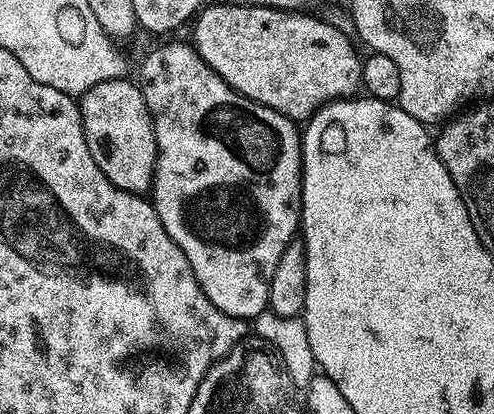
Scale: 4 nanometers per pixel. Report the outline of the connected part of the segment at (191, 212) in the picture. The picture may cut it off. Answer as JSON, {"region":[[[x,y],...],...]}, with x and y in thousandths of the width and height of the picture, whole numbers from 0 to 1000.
{"region":[[[342,101],[336,111],[318,111],[285,150],[285,188],[281,205],[289,222],[289,242],[298,251],[298,271],[306,271],[306,290],[314,309],[318,341],[318,401],[310,411],[306,486],[330,551],[338,551],[338,570],[362,589],[370,618],[387,638],[395,657],[395,676],[411,696],[419,725],[435,734],[460,763],[482,773],[510,773],[524,758],[538,756],[545,737],[545,698],[557,667],[557,645],[565,640],[565,618],[603,572],[609,543],[609,338],[611,316],[603,297],[581,280],[492,232],[476,213],[468,213],[443,186],[403,135],[397,111],[374,101]]]}

